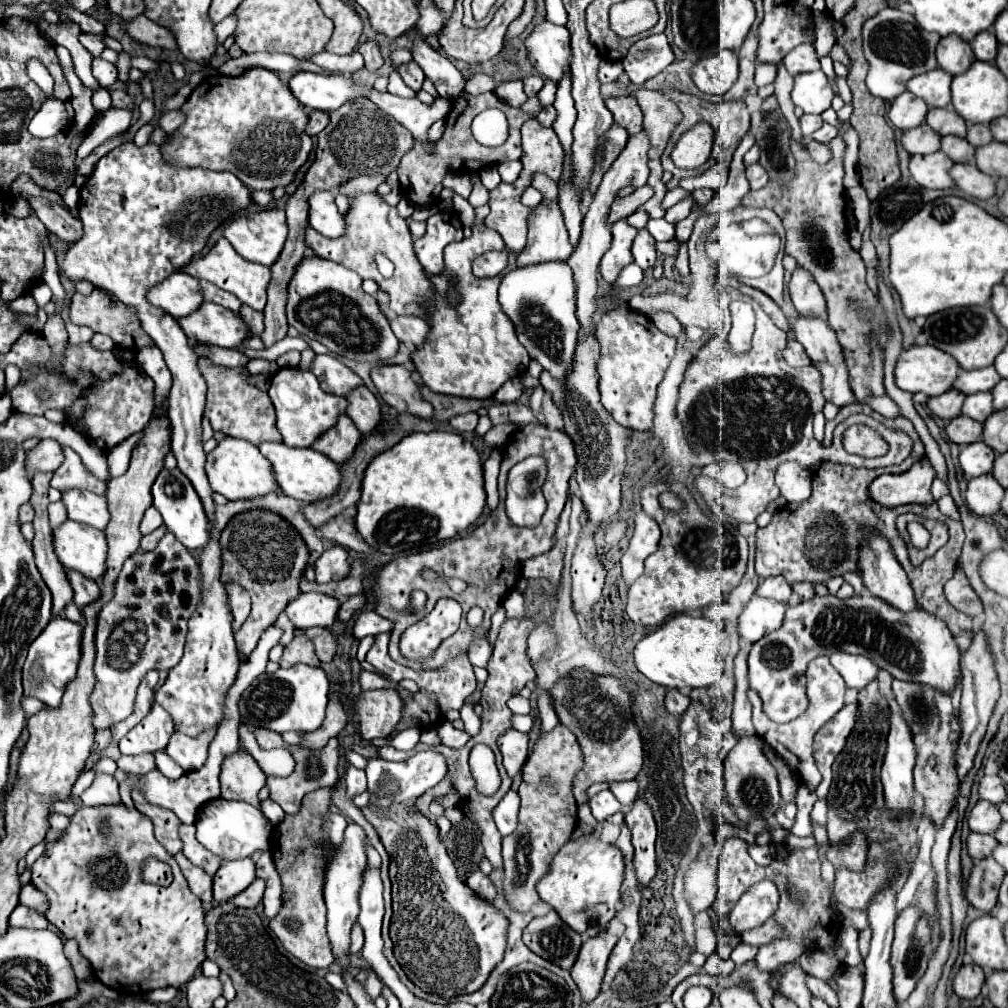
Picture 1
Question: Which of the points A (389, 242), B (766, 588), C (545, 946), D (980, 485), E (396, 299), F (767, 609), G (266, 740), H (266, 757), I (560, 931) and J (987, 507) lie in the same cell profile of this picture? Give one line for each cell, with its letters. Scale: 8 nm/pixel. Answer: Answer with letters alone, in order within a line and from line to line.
A E
B
C I
D J
F
G
H

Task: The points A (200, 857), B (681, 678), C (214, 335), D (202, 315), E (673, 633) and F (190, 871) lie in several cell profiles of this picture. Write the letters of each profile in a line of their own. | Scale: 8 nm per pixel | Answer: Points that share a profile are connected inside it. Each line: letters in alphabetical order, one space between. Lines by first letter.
A
B E
C D
F

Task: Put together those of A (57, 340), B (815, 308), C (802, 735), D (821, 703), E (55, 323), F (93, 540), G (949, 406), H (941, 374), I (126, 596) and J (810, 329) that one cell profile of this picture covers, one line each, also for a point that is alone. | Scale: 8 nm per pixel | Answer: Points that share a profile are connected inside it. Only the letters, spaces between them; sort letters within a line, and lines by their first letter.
A E
B
C D
F
G
H
I
J

